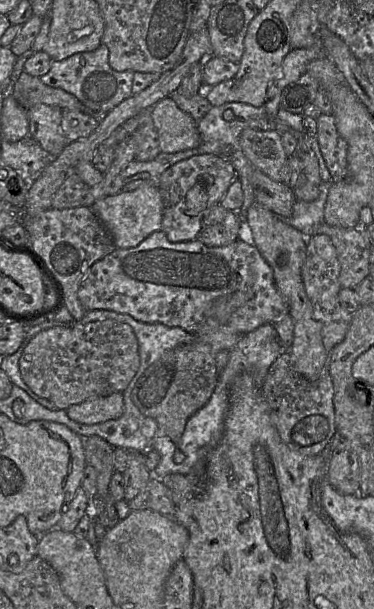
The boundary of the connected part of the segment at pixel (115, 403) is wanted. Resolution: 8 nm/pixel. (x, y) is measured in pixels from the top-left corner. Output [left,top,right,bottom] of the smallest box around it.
[68,392,124,425]

